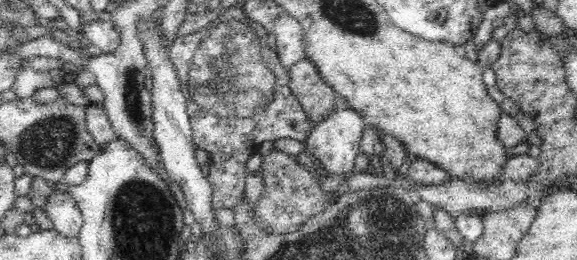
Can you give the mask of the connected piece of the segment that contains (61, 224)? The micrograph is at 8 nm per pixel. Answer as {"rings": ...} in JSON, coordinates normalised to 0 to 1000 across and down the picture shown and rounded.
{"rings":[[[90,731],[80,758],[76,804],[92,850],[95,888],[113,912],[137,912],[146,846],[120,735]]]}

